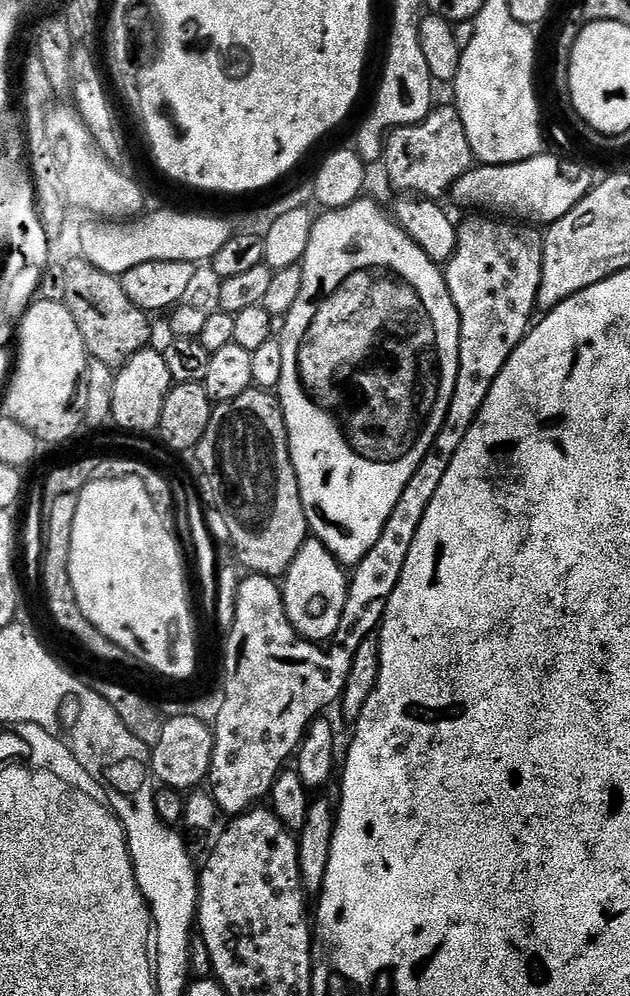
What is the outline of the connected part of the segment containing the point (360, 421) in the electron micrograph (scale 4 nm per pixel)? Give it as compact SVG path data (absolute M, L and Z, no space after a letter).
M361 198L353 202L345 208L333 208L325 211L324 216L317 215L312 225L312 233L310 234L310 246L306 246L306 254L302 261L304 273L302 274L302 291L298 293L298 302L294 302L294 310L290 310L290 314L283 317L282 324L284 329L279 329L278 339L282 346L282 378L278 389L278 399L282 410L284 411L284 421L286 422L286 430L288 431L288 449L290 450L290 458L292 465L296 471L298 478L298 486L300 487L300 497L302 498L302 506L306 514L306 522L310 529L311 535L326 546L326 550L330 550L330 554L342 566L354 566L358 562L362 562L362 558L366 558L366 554L370 554L370 550L374 546L374 542L378 542L378 538L382 534L382 530L386 526L386 522L390 518L390 514L394 510L394 506L402 498L402 490L406 490L406 486L410 482L410 478L418 470L418 466L422 462L422 458L429 450L429 446L436 441L436 433L444 427L444 416L448 412L448 407L452 401L454 394L454 386L458 378L458 366L460 365L460 315L454 306L454 302L448 293L448 287L444 281L444 274L441 265L435 264L430 257L413 242L402 229L396 225L395 219L390 218L387 211L384 212L372 200Z

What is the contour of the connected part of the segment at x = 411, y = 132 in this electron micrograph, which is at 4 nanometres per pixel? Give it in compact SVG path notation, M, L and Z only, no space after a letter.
M436 106L425 116L428 117L418 121L417 124L404 122L387 133L382 165L384 164L384 172L388 175L389 182L397 188L397 193L415 194L426 200L440 202L451 193L454 184L473 169L474 157L470 142L466 138L466 126L462 126L462 118L455 106L448 108Z

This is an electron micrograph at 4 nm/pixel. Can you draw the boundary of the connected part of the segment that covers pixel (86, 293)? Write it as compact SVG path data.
M74 256L65 261L66 296L64 303L81 331L90 358L118 370L134 354L151 343L152 326L147 313L134 306L122 290L119 279L98 270L89 260Z

